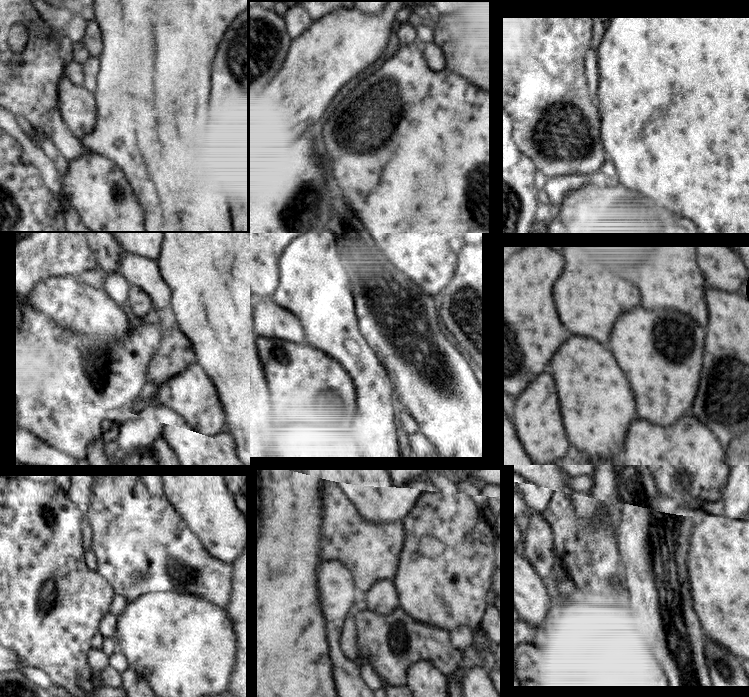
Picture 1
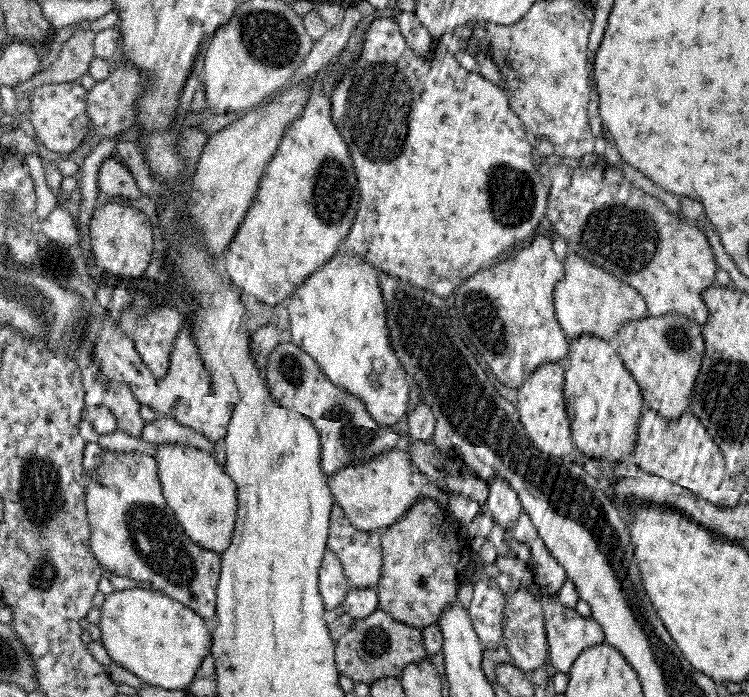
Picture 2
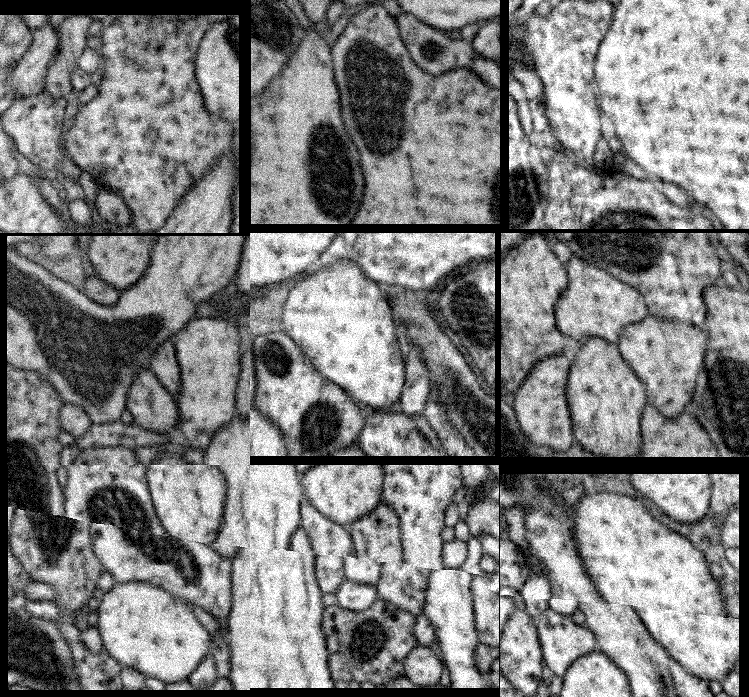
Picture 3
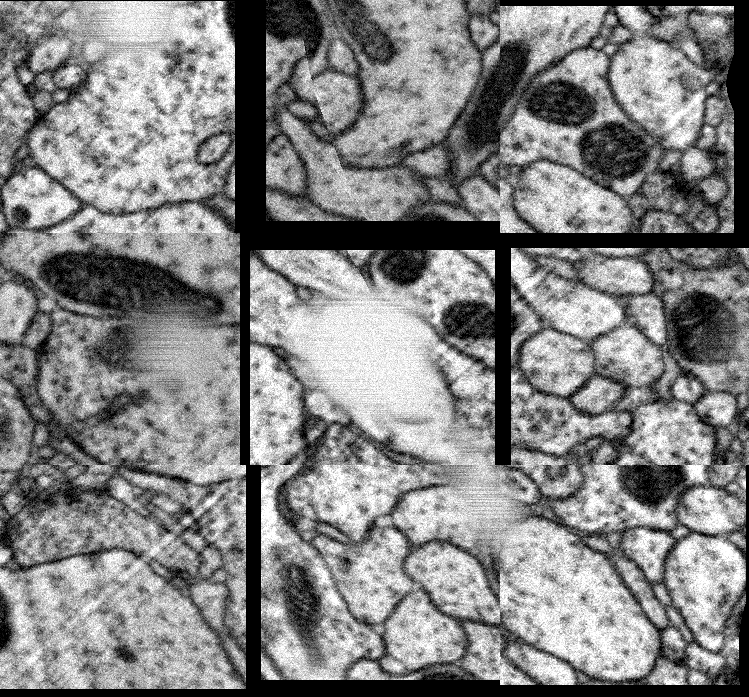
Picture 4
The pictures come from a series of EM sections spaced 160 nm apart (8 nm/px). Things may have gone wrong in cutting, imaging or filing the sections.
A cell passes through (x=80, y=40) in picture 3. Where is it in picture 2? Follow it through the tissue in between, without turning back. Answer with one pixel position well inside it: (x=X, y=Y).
(x=78, y=53)

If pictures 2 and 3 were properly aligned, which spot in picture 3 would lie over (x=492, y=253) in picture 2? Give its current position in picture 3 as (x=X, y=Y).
(x=486, y=245)

